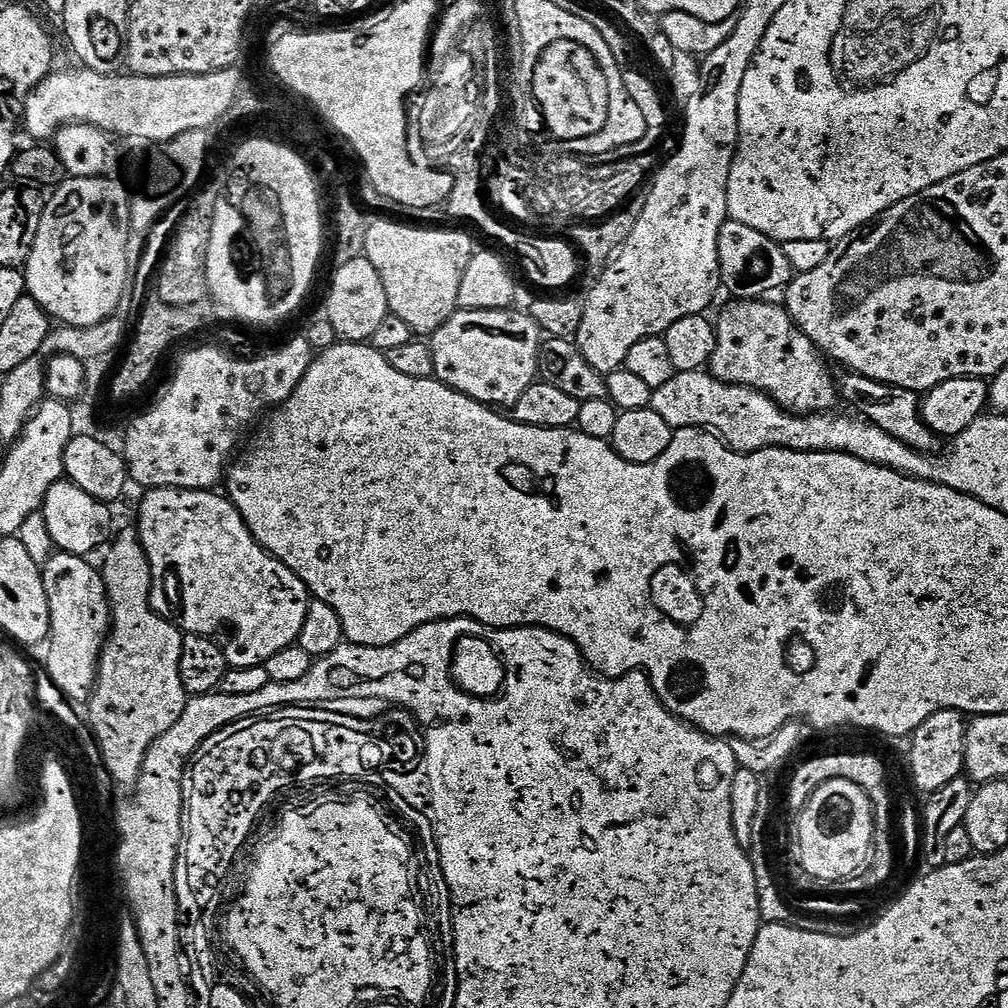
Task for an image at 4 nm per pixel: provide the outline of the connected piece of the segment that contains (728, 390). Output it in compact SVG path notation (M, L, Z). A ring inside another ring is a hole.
M711 371L677 372L666 386L652 389L651 408L674 430L677 428L698 428L711 430L719 436L729 448L736 452L760 452L764 448L789 448L795 452L845 452L854 458L862 458L862 462L870 462L877 466L886 466L890 470L900 472L903 476L920 476L921 453L906 446L906 442L898 442L894 434L886 434L878 426L868 420L852 416L835 416L835 411L813 412L811 414L797 414L781 407L768 396L766 392L759 392L756 388L747 388L741 384L727 384L716 379Z

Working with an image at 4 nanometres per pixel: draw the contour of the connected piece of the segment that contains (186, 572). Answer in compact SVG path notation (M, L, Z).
M149 488L145 494L144 501L139 504L138 531L140 541L142 542L148 561L152 567L153 577L157 581L164 580L171 570L176 575L176 580L180 583L180 620L185 633L194 636L211 636L215 637L216 632L220 632L223 628L228 628L228 632L232 637L228 641L223 641L222 647L226 658L228 659L229 668L245 668L246 666L258 666L264 664L270 658L274 658L274 654L278 654L278 650L286 650L290 645L297 643L300 639L300 631L302 630L302 622L306 622L306 610L310 593L307 586L302 582L302 578L298 578L298 574L294 574L294 570L290 570L276 556L270 555L261 544L254 538L254 534L246 526L246 522L242 518L242 514L233 506L227 495L221 494L216 490L190 490L189 488Z

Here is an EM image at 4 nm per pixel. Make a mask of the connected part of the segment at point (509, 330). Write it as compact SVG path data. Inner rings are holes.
M512 308L498 310L457 310L437 332L432 333L430 343L434 354L435 379L455 392L461 392L480 404L511 406L526 394L531 384L540 376L540 350L542 333L538 322L527 312Z

